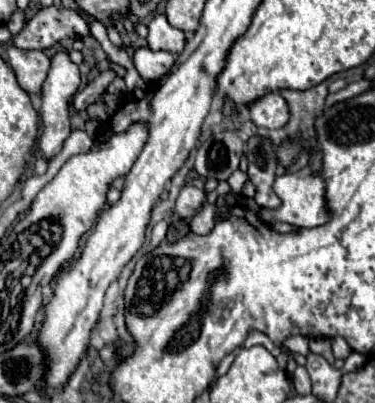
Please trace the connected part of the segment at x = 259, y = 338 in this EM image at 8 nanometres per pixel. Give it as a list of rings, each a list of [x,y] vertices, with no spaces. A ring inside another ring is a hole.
[[[251,330],[251,332],[249,332],[249,336],[247,336],[247,340],[245,340],[245,346],[247,346],[247,348],[251,348],[251,346],[255,346],[255,344],[265,346],[267,350],[273,350],[273,348],[275,348],[275,346],[273,346],[273,342],[271,342],[263,332],[259,332],[259,330]]]

